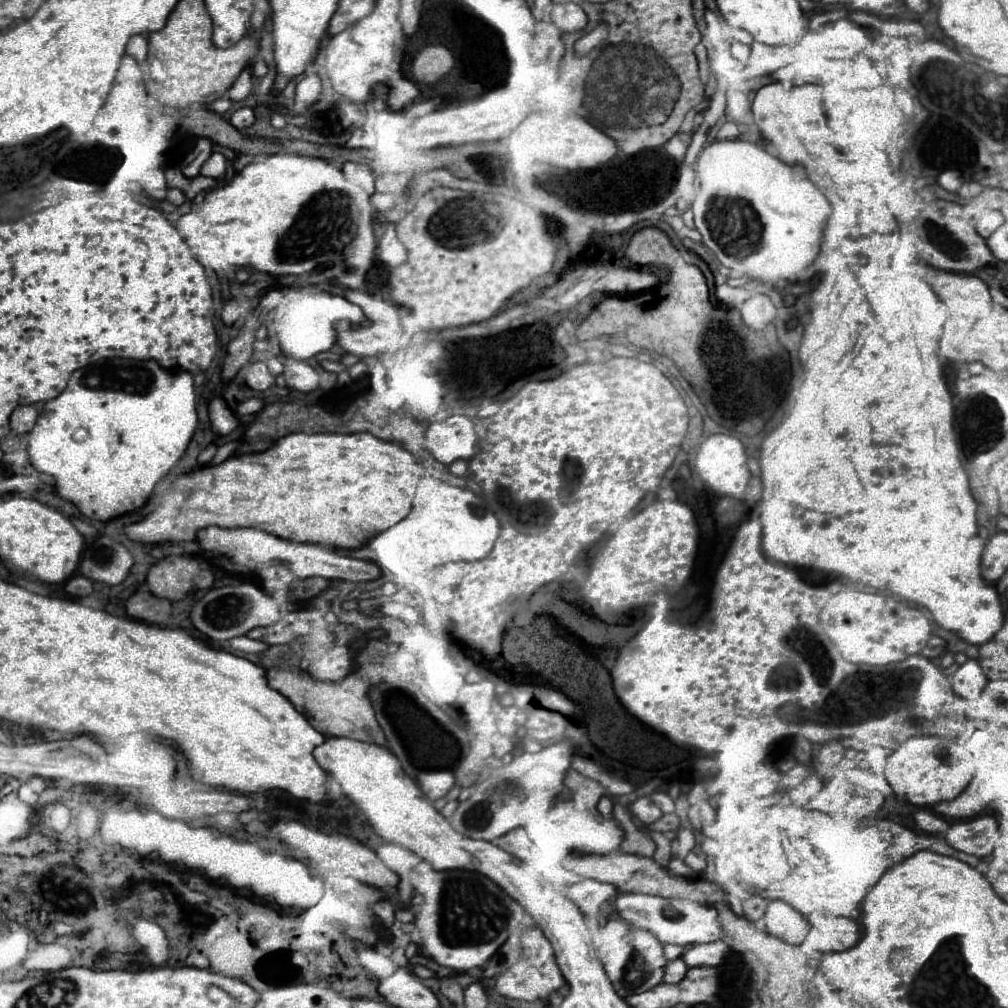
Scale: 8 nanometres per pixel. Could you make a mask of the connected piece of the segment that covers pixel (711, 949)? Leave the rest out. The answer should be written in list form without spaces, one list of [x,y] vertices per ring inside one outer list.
[[[716,940],[716,942],[710,942],[710,944],[692,946],[684,954],[680,954],[680,958],[686,962],[688,968],[696,968],[696,966],[718,966],[728,956],[730,956],[730,952],[728,952],[728,948],[726,948],[726,944],[722,940]]]

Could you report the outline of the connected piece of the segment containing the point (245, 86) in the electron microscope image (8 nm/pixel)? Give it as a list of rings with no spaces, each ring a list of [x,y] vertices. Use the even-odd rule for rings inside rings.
[[[246,68],[246,70],[238,76],[238,80],[234,82],[234,86],[230,88],[228,98],[230,98],[232,102],[242,102],[242,100],[250,94],[250,88],[252,88],[252,76],[250,76],[250,68]]]

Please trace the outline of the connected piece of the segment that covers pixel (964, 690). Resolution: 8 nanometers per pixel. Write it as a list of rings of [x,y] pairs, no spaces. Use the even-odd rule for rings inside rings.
[[[966,660],[952,676],[952,688],[958,696],[966,698],[966,700],[974,700],[982,694],[984,686],[986,686],[986,676],[980,670],[978,660]]]

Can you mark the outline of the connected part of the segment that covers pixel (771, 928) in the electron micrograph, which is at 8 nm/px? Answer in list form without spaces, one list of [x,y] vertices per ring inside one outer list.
[[[772,900],[768,904],[764,914],[764,926],[768,934],[788,944],[800,944],[810,930],[808,920],[782,900]]]

